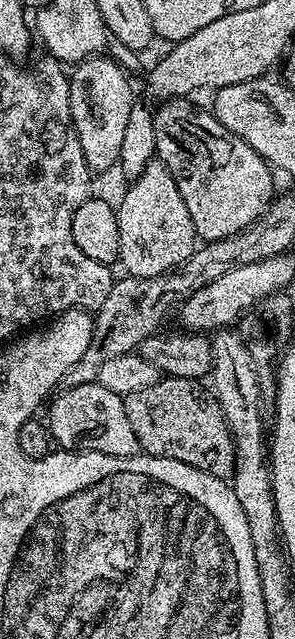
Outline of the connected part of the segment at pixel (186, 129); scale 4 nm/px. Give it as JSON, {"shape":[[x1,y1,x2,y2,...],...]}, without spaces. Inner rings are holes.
{"shape":[[174,99,160,103,153,114,157,119,155,154,158,163,164,164,169,174,173,174,181,198,185,198,185,206,191,208,191,217,197,226,200,241,208,242,237,235,266,214,277,192,275,180,271,177,273,169,249,145,243,141,233,142,231,132,225,130,210,111,198,112,190,108,187,102]]}

